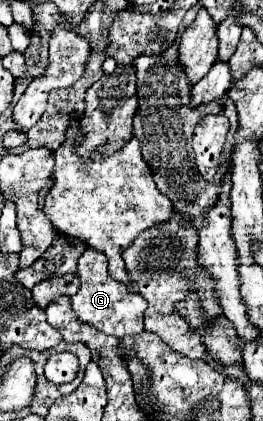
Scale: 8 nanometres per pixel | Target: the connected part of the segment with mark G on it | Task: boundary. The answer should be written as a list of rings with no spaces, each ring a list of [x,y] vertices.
[[[88,248],[80,260],[78,260],[78,278],[80,278],[80,288],[78,292],[70,298],[72,310],[76,312],[78,320],[84,324],[90,324],[98,328],[104,334],[122,338],[128,334],[140,334],[144,330],[144,310],[148,308],[146,300],[138,292],[132,292],[126,284],[116,282],[106,268],[106,256],[102,252],[94,252],[94,248]]]

